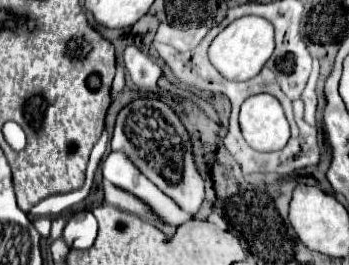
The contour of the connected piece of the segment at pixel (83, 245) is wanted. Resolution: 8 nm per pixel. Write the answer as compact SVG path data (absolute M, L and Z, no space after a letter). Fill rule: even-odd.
M92 211L74 213L62 231L62 239L72 249L90 249L96 239L96 219Z

